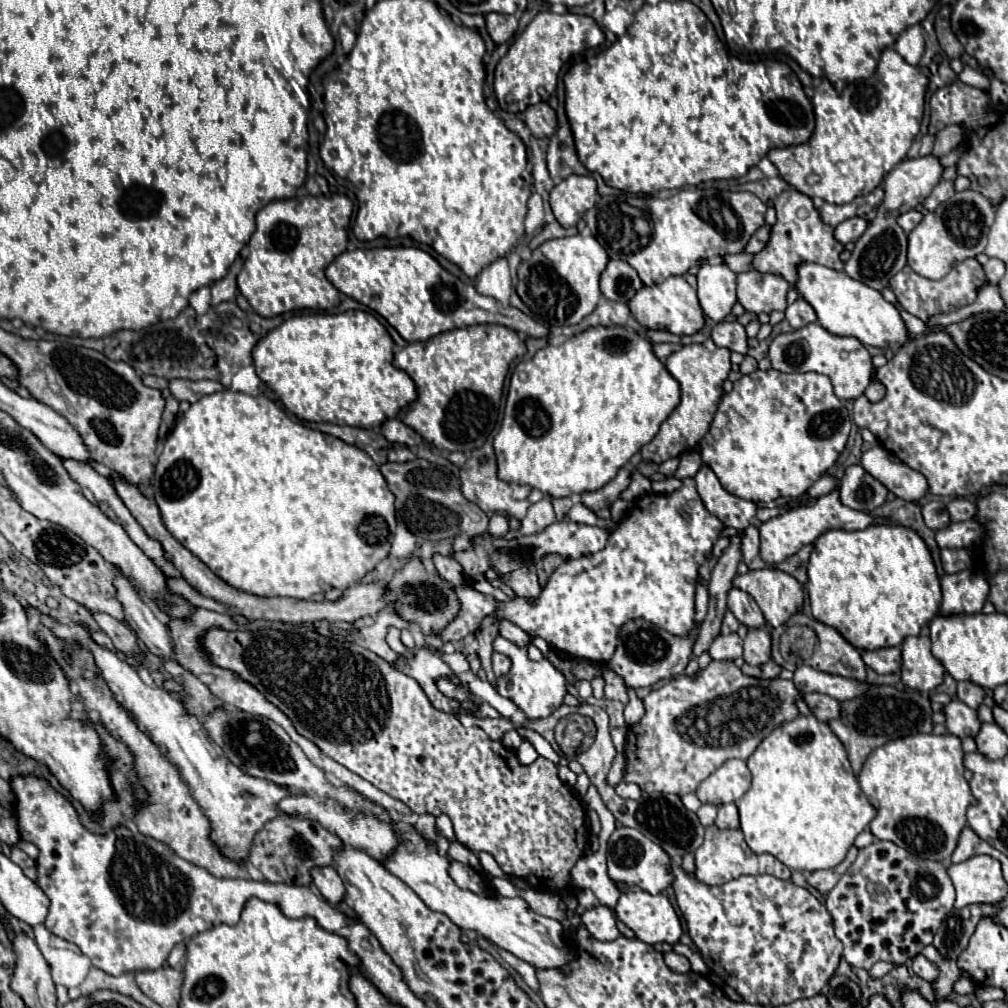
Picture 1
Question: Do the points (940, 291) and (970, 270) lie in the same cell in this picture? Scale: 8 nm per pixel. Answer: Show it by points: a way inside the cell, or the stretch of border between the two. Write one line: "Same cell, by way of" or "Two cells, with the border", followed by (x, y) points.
Same cell, by way of (961, 292)

